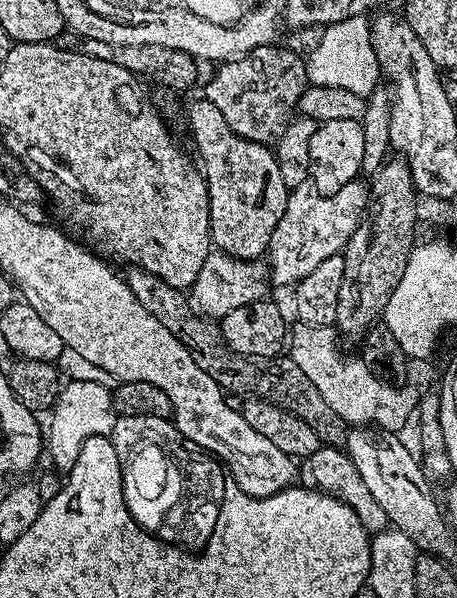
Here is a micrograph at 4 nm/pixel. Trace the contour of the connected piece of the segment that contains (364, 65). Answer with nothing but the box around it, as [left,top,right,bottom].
[307,16,382,97]

